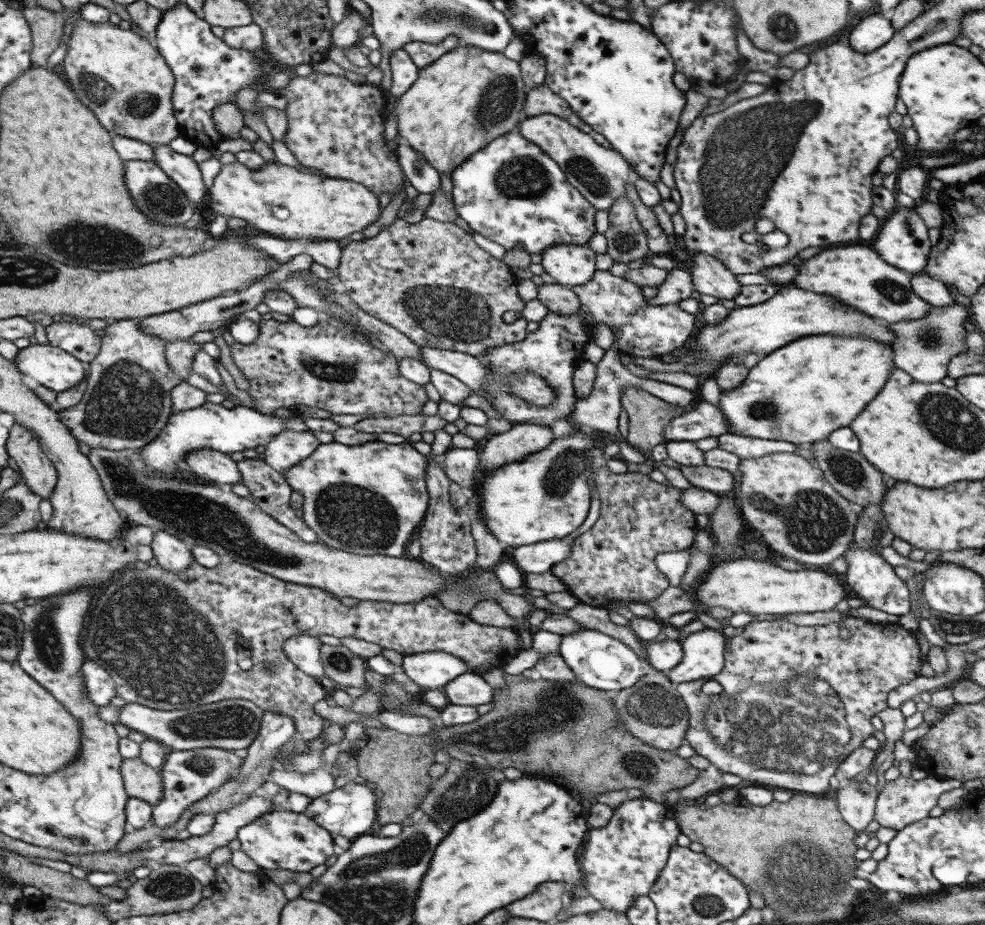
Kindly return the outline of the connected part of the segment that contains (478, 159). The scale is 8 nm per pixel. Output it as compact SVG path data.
M517 130L497 136L496 139L490 140L477 152L470 154L461 164L453 168L450 172L450 180L452 184L452 201L455 212L459 218L465 220L473 233L476 232L493 242L497 242L505 251L511 250L512 248L522 248L522 250L530 256L531 254L541 254L541 252L545 251L545 248L551 248L551 246L557 246L557 244L575 244L575 246L587 247L586 240L591 234L596 232L593 220L596 209L576 191L576 188L573 188L573 186L567 182L565 175L561 172L557 164L555 164L555 161L551 160L536 144L525 140L525 137L521 136Z

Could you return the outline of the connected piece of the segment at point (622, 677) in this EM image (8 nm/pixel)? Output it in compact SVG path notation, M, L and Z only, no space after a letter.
M579 629L565 633L560 638L557 654L571 669L574 678L589 688L597 690L621 690L633 686L641 676L651 672L651 666L646 659L623 644L618 638L593 630Z

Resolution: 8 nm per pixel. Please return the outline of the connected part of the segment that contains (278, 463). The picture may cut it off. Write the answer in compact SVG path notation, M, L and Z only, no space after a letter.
M284 430L269 441L262 450L256 454L264 464L283 477L283 474L305 460L317 448L319 440L313 435L313 431L291 432Z

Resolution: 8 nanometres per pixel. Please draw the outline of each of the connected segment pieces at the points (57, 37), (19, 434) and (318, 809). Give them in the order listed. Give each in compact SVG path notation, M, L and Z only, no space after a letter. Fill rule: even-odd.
M41 7L27 8L22 10L23 19L28 24L31 34L30 64L43 67L49 55L61 43L63 22L79 12L78 10L61 10L50 12Z
M13 423L8 430L6 450L15 461L25 486L39 498L48 500L57 482L56 471L41 452L40 440L31 429Z
M358 778L348 781L345 785L331 792L309 800L304 814L307 815L317 826L324 828L331 835L345 836L349 841L359 835L370 833L376 822L376 804L372 790Z

